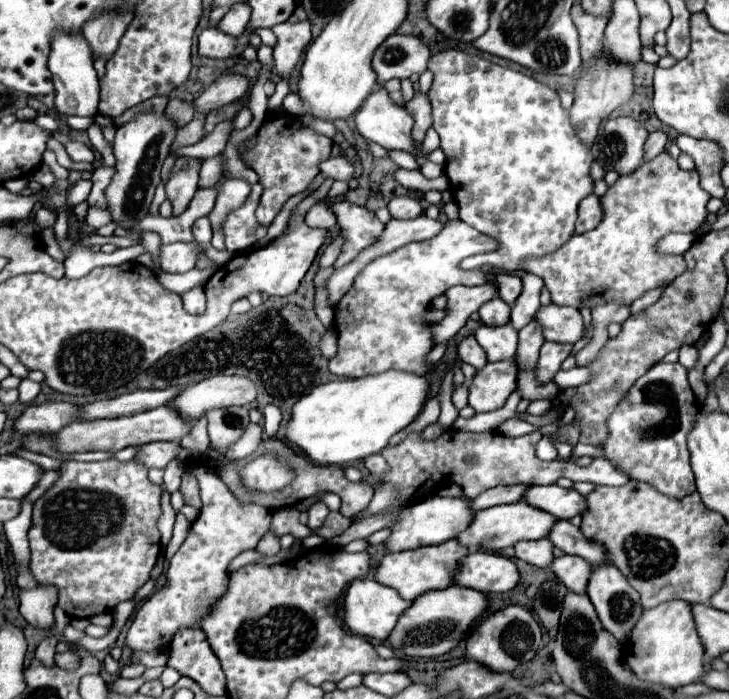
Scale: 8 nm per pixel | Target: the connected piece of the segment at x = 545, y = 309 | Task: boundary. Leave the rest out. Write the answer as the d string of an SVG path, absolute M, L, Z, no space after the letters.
M557 304L541 306L535 312L533 320L541 326L545 340L575 344L583 336L583 318L577 308Z

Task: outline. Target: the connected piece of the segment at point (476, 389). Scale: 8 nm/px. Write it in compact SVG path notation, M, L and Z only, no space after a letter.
M513 360L487 362L469 382L469 406L475 412L491 412L505 404L515 390L517 366Z

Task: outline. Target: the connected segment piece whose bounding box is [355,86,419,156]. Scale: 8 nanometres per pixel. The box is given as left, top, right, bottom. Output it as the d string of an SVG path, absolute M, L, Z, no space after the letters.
M383 86L363 102L355 114L355 126L363 138L381 144L385 150L405 150L413 156L419 150L411 142L413 118L403 106L389 98Z

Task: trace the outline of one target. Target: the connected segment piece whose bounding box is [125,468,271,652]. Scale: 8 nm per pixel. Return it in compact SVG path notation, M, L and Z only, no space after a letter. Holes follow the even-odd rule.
M193 468L199 480L203 508L199 518L191 524L189 536L173 554L167 568L163 588L145 600L129 626L125 644L133 652L157 652L171 646L171 640L181 628L199 628L201 616L207 616L215 602L227 592L229 562L243 550L255 548L271 524L271 512L257 504L241 504L215 472L207 468ZM185 610L191 612L191 622L185 622Z

